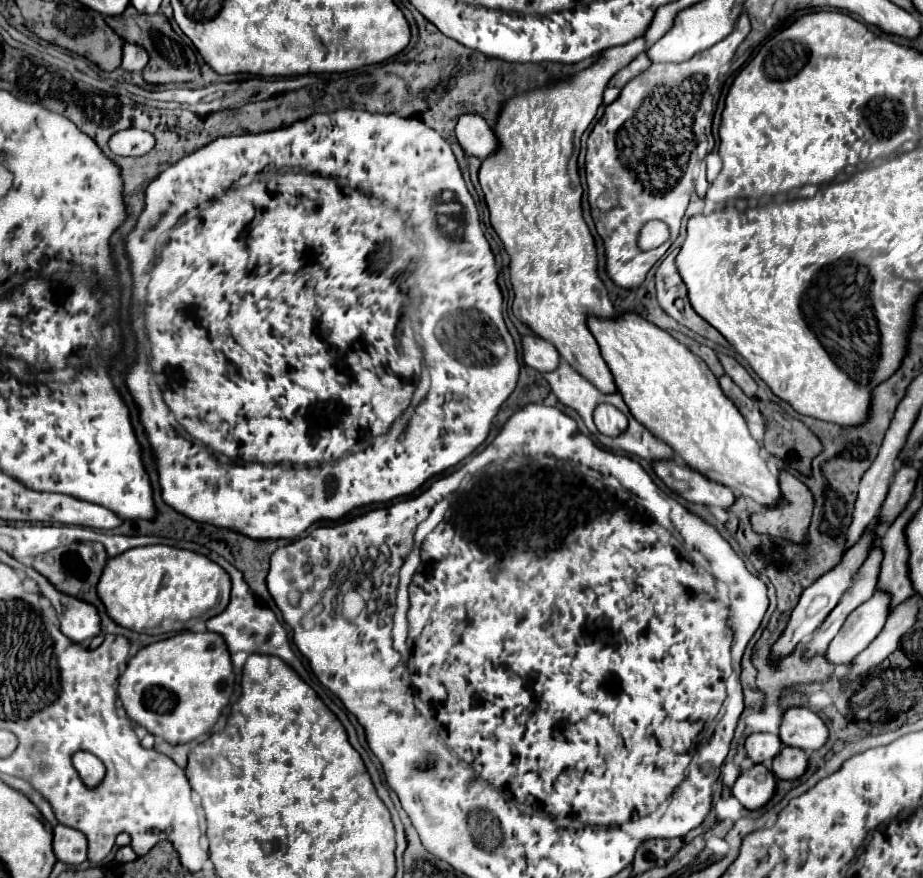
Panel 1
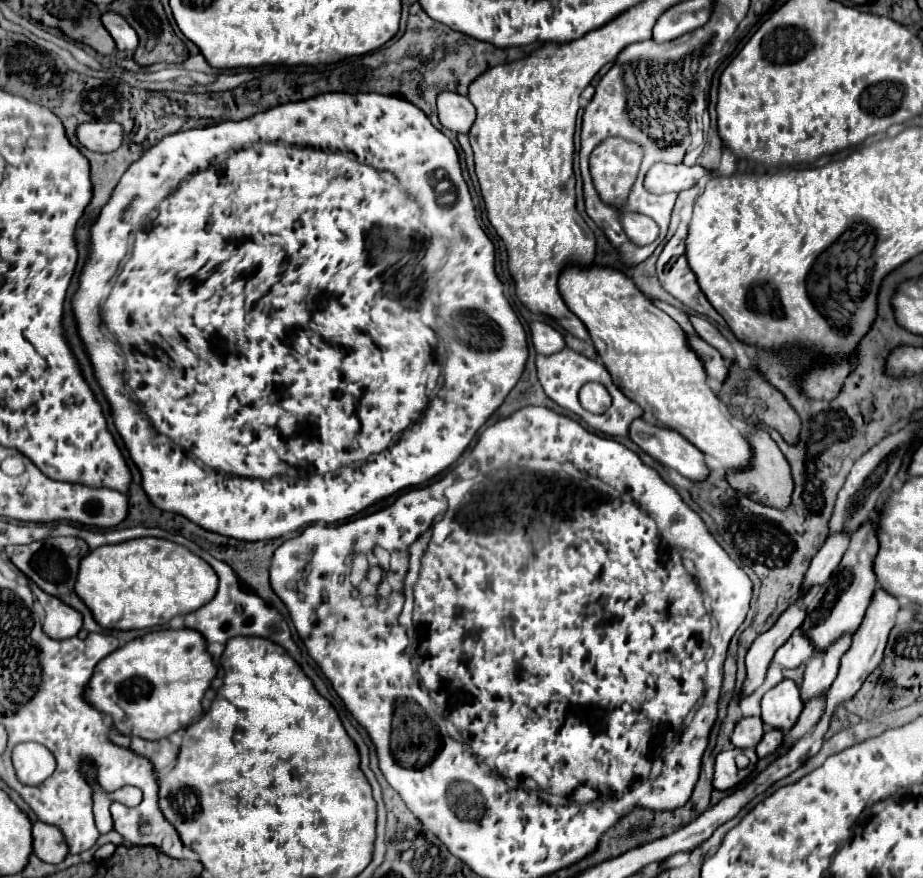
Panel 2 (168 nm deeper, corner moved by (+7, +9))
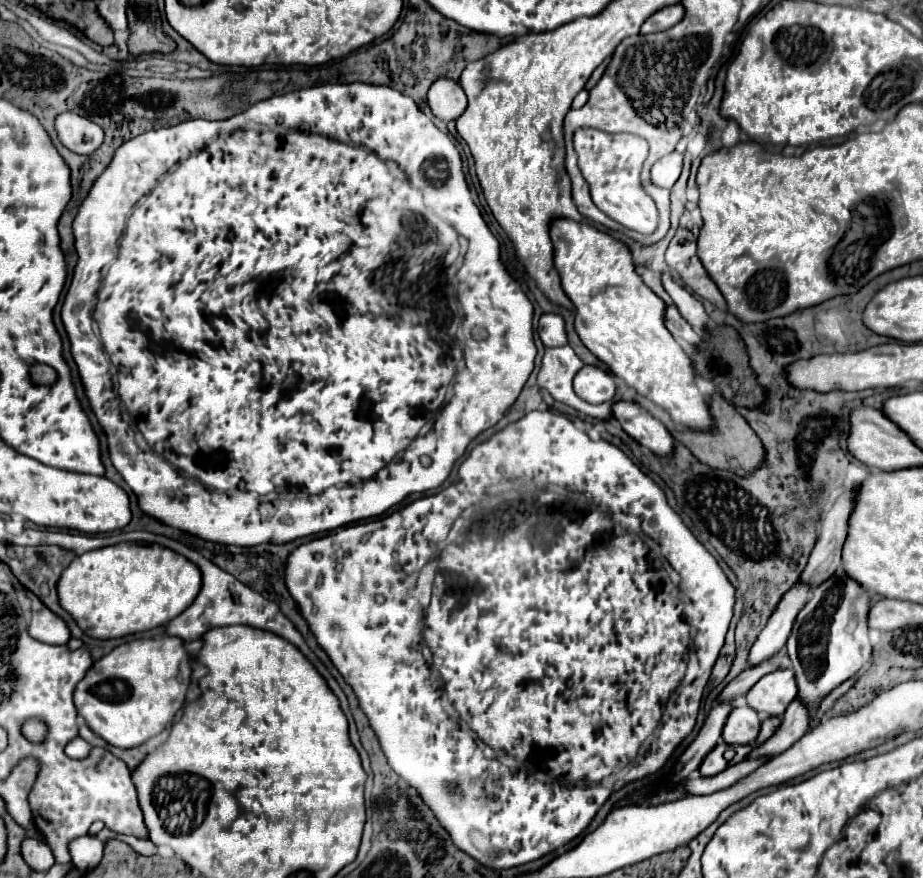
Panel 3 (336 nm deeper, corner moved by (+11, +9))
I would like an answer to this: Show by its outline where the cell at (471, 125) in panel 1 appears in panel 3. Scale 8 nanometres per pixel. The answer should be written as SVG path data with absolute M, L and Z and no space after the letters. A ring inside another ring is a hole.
M438 78L430 90L428 90L428 104L432 106L432 114L444 122L450 122L450 120L456 120L458 114L462 114L462 110L466 110L466 94L462 90L462 86L450 78Z

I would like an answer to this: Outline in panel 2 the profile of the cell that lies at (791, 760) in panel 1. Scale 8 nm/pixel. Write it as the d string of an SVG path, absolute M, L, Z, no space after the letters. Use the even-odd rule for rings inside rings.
M770 730L770 732L766 732L764 738L762 738L762 742L756 746L758 758L774 756L782 748L782 738L784 738L782 730Z

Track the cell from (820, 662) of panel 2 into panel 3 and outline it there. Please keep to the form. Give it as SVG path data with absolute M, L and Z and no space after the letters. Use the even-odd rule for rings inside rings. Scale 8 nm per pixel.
M798 698L788 706L788 710L782 716L780 728L772 734L770 740L766 740L760 746L754 746L748 754L750 758L774 758L788 750L802 734L806 734L810 728L810 714L806 714L806 706L798 702Z

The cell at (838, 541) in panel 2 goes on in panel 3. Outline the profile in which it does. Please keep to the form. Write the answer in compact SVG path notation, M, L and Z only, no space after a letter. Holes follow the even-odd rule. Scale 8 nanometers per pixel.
M794 584L784 594L784 598L778 602L778 610L774 610L766 628L760 632L758 640L750 648L748 666L762 664L764 660L776 656L786 646L786 640L792 630L792 622L794 622L798 610L802 610L802 606L806 604L808 596L810 594L806 594L806 590L798 590L798 584Z

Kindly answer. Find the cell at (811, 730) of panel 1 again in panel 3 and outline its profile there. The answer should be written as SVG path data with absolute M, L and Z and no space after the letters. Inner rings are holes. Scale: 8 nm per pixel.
M786 668L762 676L762 680L758 680L746 694L746 702L750 708L758 712L760 718L766 718L766 716L782 716L786 706L796 696L798 688L794 682L794 672Z

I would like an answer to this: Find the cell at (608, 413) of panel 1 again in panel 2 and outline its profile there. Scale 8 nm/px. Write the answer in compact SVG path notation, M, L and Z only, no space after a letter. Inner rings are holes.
M588 382L580 390L580 404L592 414L604 414L610 408L610 402L612 402L610 394L598 382Z

